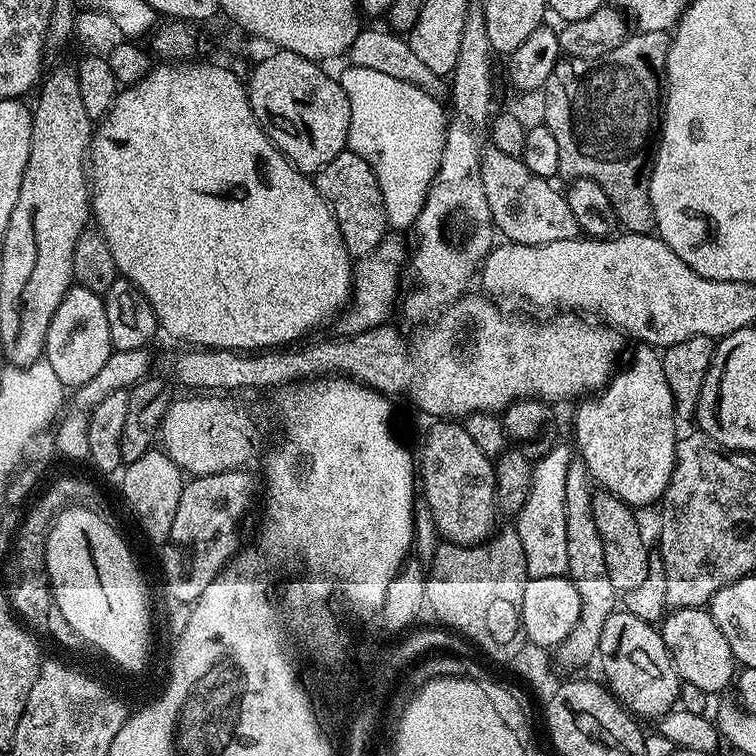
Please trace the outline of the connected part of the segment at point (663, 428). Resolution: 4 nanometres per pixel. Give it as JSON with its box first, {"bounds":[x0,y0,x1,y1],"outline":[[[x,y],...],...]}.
{"bounds":[575,346,678,510],"outline":[[[640,346],[632,356],[633,364],[613,375],[612,379],[600,389],[599,393],[585,399],[584,404],[576,412],[576,444],[575,451],[579,459],[588,467],[595,483],[605,492],[631,506],[641,510],[647,504],[663,501],[664,491],[672,477],[676,465],[676,441],[678,417],[674,398],[670,394],[670,382],[666,382],[666,370],[661,353],[652,346]]]}

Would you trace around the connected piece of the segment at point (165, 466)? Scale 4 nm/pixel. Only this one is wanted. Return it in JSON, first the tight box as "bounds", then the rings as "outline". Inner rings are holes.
{"bounds":[122,450,186,546],"outline":[[[163,450],[142,454],[138,462],[130,462],[122,472],[124,476],[124,500],[130,511],[136,515],[140,528],[156,543],[163,546],[168,540],[170,526],[174,526],[174,514],[178,514],[178,498],[186,483],[185,473]]]}

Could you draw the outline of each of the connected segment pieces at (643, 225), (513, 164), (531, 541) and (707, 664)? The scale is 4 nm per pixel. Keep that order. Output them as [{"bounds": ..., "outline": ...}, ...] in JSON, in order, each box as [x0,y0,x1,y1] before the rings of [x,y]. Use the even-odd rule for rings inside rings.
[{"bounds":[542,31,670,233],"outline":[[[637,31],[635,34],[625,36],[621,44],[614,46],[614,50],[610,50],[593,60],[562,58],[554,66],[550,78],[546,78],[542,89],[542,97],[544,96],[544,116],[542,116],[542,122],[550,130],[550,134],[554,134],[555,140],[558,141],[559,175],[561,177],[568,176],[567,179],[569,181],[577,180],[578,178],[590,178],[594,182],[598,182],[598,186],[602,186],[602,190],[606,190],[606,194],[614,206],[617,221],[629,232],[651,233],[656,226],[654,210],[650,202],[650,178],[652,177],[652,165],[656,163],[654,149],[657,147],[658,133],[662,127],[662,81],[666,76],[664,67],[668,61],[669,43],[670,36],[667,32]]]},{"bounds":[480,146,581,246],"outline":[[[488,146],[480,157],[480,169],[486,202],[490,202],[492,223],[505,241],[538,246],[581,235],[578,222],[574,222],[574,214],[570,214],[567,195],[561,189],[559,192],[551,179],[531,172],[521,157],[502,154],[502,150]]]},{"bounds":[514,444,574,578],"outline":[[[560,444],[552,448],[540,461],[535,461],[532,478],[527,485],[528,497],[520,508],[520,517],[514,521],[516,533],[522,538],[522,550],[526,554],[526,570],[531,578],[554,578],[567,573],[566,562],[566,470],[574,459],[571,447]]]},{"bounds":[658,607,738,694],"outline":[[[707,607],[671,609],[659,625],[658,631],[666,642],[666,650],[683,683],[699,686],[709,694],[716,694],[728,683],[728,687],[733,683],[738,665],[732,657],[730,642],[726,642],[726,634],[718,630],[718,622],[714,622]]]}]

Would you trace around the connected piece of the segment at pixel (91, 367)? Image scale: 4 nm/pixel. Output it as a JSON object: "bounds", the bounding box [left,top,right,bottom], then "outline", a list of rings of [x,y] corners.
{"bounds":[43,286,113,390],"outline":[[[79,286],[69,288],[58,310],[54,310],[54,318],[50,318],[50,328],[46,330],[46,342],[44,343],[43,359],[48,360],[51,368],[54,369],[54,374],[58,374],[58,382],[62,382],[68,390],[81,388],[86,382],[90,382],[90,378],[94,378],[94,374],[98,374],[98,369],[105,364],[106,358],[110,358],[113,350],[110,325],[106,323],[106,306],[103,295]]]}

